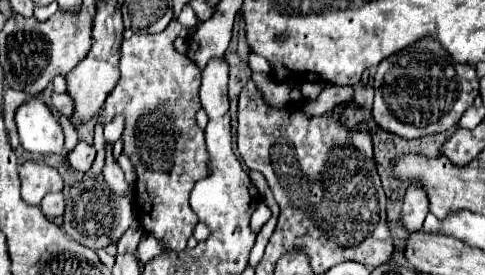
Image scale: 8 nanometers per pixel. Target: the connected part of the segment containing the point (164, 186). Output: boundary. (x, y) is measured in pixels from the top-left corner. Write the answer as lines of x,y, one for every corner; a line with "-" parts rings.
170,21
162,33
124,39
120,47
120,81
102,111
104,123
118,113
126,115
122,143
124,153
136,167
136,191
152,197
148,213
142,215
142,225
174,251
186,249
186,241
198,223
188,203
190,191
198,179
210,175
204,129
196,125
194,117
200,109
200,69
190,57
174,49
174,39
191,36
195,30
196,27
186,29
178,21

